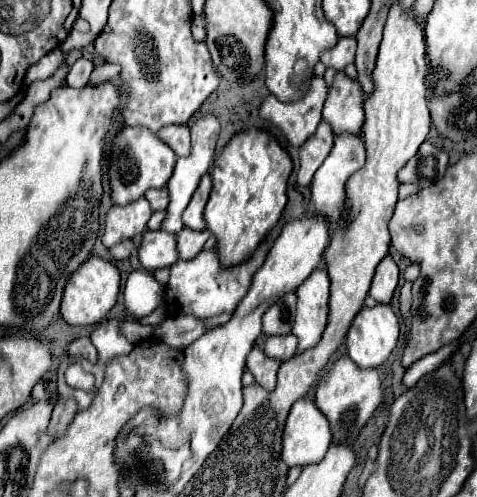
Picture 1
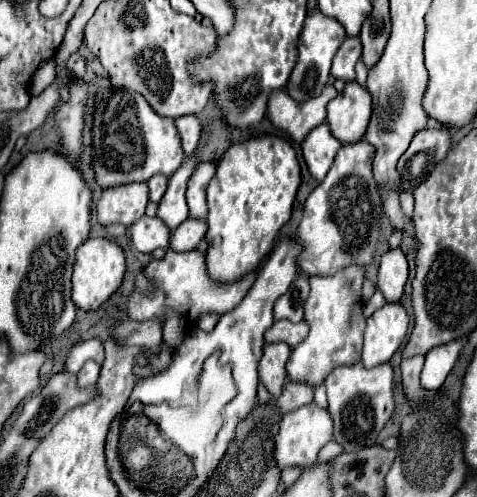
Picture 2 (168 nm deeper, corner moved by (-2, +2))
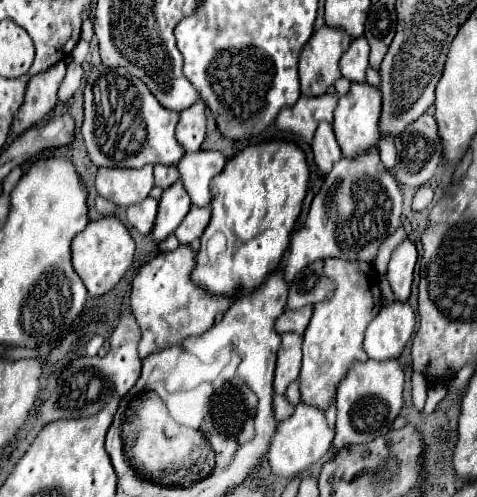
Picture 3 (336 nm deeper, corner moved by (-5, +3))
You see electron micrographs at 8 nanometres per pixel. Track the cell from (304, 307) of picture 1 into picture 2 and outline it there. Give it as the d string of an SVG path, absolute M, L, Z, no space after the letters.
M351 264L349 268L341 268L333 276L313 276L309 278L311 292L305 302L303 320L309 324L307 338L291 350L287 362L287 374L293 382L307 382L317 386L325 380L325 376L341 364L353 364L361 360L363 346L363 328L365 318L361 314L361 284L363 284L363 268Z

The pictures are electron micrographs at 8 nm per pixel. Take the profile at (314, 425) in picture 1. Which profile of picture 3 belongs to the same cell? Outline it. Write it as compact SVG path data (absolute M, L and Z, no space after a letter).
M298 403L294 415L278 423L278 431L266 455L272 473L278 477L288 477L288 479L296 477L298 473L306 471L310 465L314 465L320 457L328 453L332 439L334 439L334 431L328 427L324 411L320 411L318 407L306 405L306 403Z

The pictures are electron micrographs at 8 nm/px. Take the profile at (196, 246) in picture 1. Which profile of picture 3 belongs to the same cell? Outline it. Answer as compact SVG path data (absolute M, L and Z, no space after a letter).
M192 207L188 215L182 219L182 223L176 227L174 235L178 237L180 243L188 245L190 241L198 239L204 233L208 223L210 223L210 207Z

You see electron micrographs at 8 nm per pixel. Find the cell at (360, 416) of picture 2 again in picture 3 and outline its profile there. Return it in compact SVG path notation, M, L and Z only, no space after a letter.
M368 359L364 363L354 363L346 373L344 381L338 385L336 405L338 405L338 421L336 421L336 447L346 447L354 443L368 443L392 429L394 419L398 417L404 405L404 371L396 359L374 361Z

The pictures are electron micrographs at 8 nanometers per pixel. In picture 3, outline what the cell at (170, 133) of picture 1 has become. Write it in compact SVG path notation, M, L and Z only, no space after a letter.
M198 99L192 107L180 111L180 121L176 127L176 139L184 151L200 151L206 137L206 115L204 103Z

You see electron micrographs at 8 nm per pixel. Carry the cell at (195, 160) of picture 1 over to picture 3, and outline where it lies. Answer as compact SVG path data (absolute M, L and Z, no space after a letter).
M176 183L168 189L164 189L160 203L158 203L158 215L156 215L156 227L152 229L152 237L156 243L164 241L168 235L174 233L178 223L186 217L190 211L192 201L188 199L188 191L184 187L176 187Z

